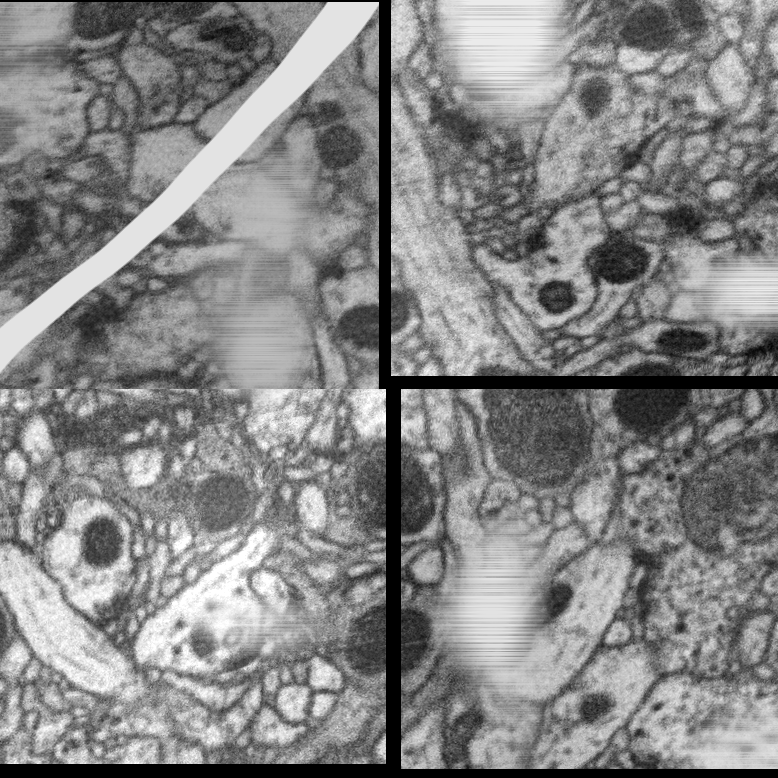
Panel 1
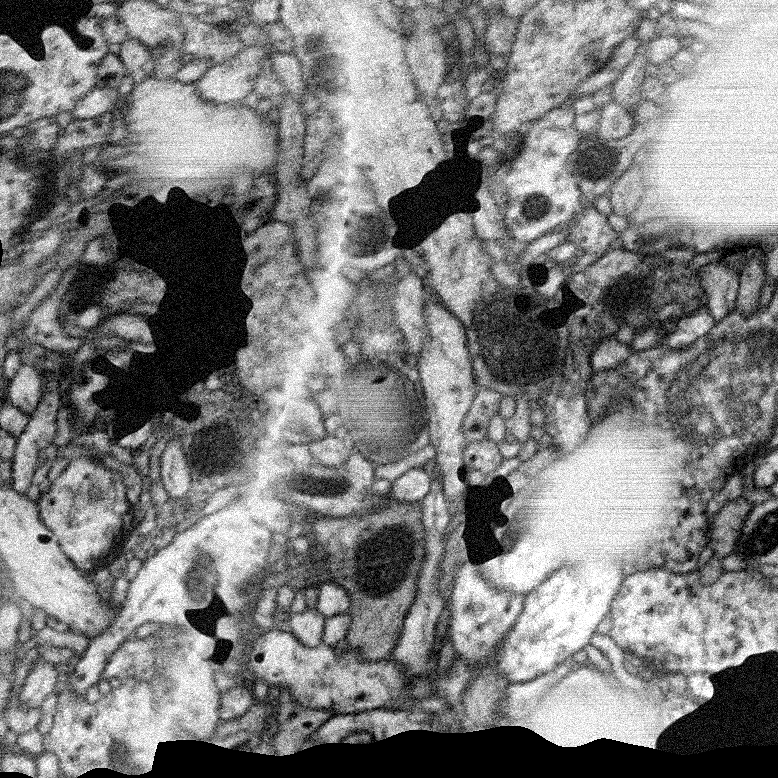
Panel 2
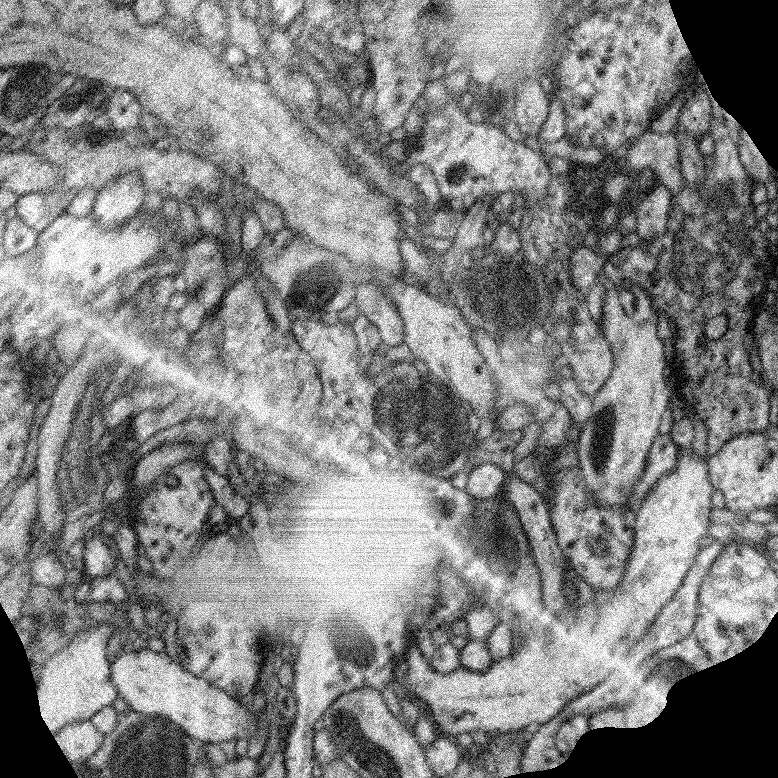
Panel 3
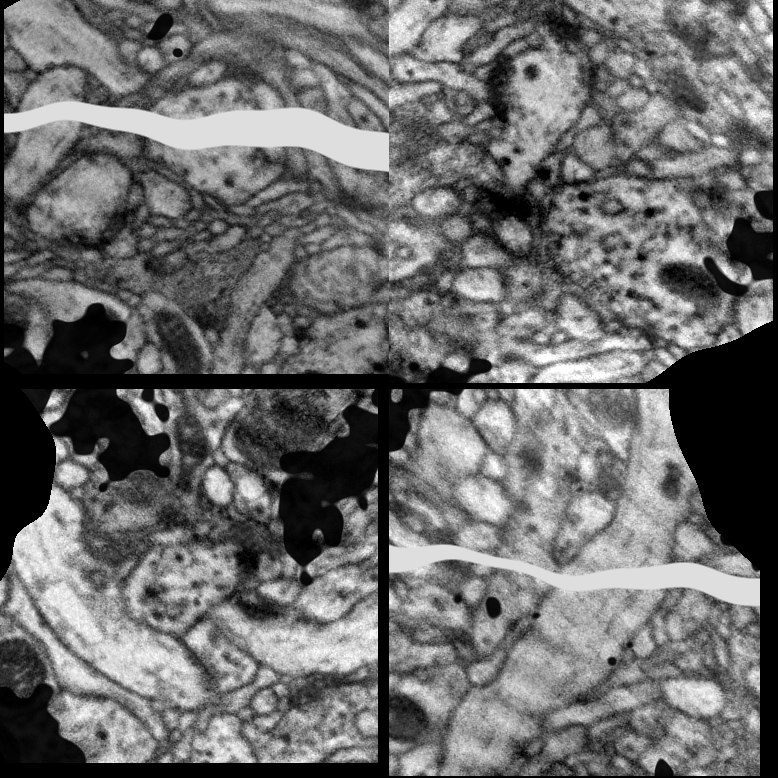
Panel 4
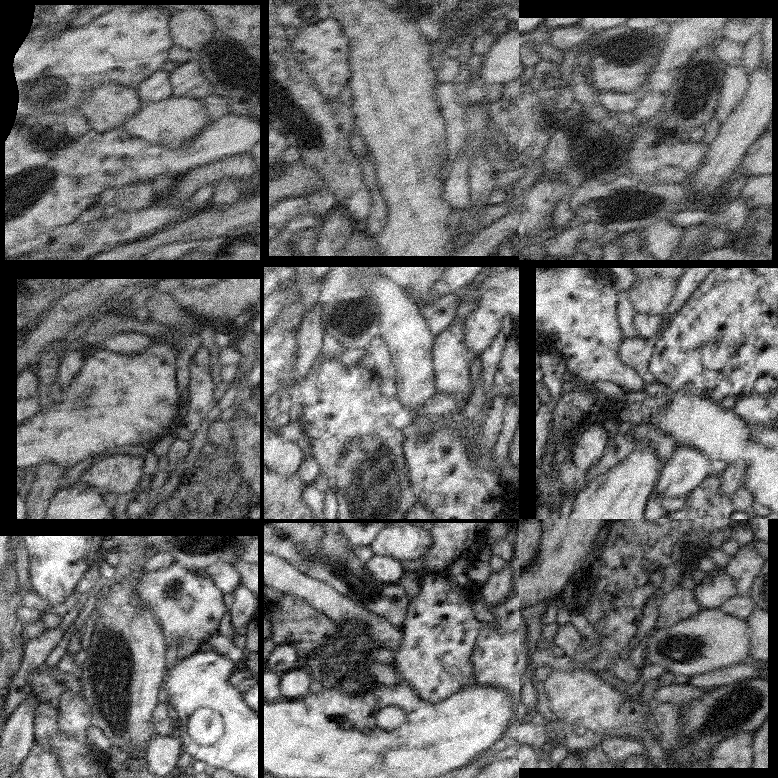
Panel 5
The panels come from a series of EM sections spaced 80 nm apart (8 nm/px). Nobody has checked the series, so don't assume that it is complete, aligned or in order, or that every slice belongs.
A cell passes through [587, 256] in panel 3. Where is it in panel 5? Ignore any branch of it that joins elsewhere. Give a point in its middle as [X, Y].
[593, 443]

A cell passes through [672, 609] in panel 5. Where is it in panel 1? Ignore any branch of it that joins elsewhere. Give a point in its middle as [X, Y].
[753, 636]

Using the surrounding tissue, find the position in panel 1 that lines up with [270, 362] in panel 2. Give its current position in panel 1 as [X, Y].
[280, 417]

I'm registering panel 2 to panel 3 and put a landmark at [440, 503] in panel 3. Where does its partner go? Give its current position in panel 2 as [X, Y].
[362, 488]

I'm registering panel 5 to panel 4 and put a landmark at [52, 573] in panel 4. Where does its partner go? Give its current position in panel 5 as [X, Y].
[358, 753]

